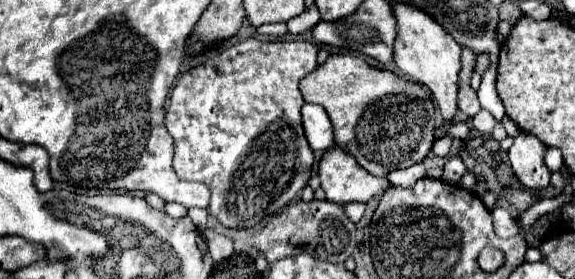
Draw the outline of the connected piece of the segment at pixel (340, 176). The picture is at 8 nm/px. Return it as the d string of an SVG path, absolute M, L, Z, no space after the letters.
M338 146L324 152L318 162L318 176L322 182L320 186L326 192L326 200L336 204L368 202L390 186L386 178L378 178L362 170L356 158Z

